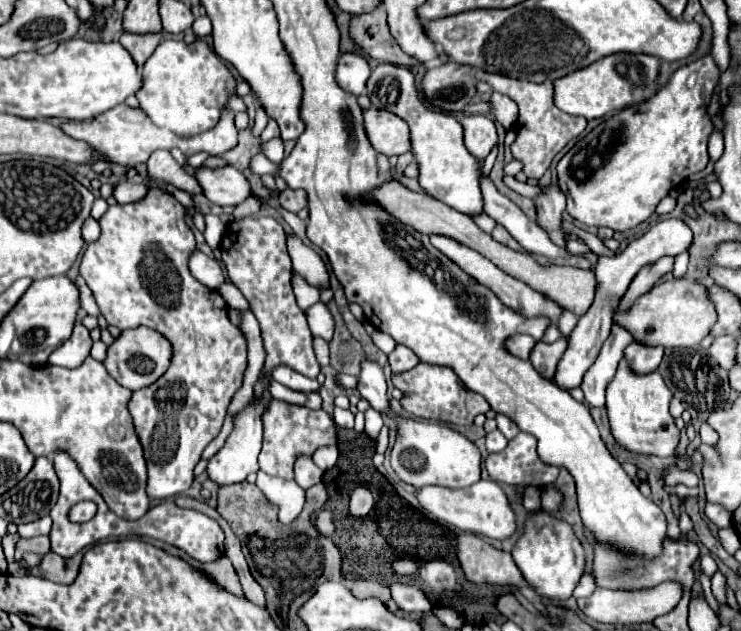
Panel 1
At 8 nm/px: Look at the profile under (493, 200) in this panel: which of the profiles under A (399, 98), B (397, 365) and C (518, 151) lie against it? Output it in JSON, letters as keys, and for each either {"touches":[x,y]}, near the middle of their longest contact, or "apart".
{"A":{"touches":[481,192]},"B":"apart","C":"apart"}

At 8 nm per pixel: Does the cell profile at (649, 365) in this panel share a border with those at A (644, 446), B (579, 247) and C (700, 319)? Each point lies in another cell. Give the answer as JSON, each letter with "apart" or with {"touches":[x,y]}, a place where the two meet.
{"A":{"touches":[633,371]},"B":"apart","C":{"touches":[647,346]}}

